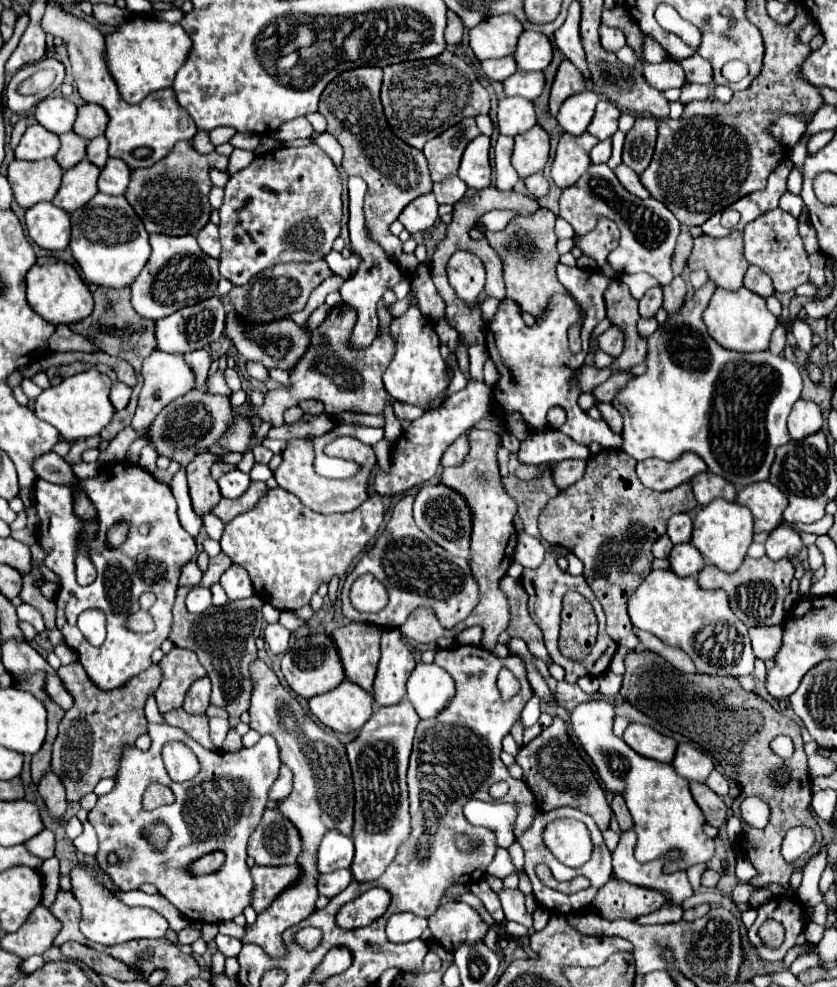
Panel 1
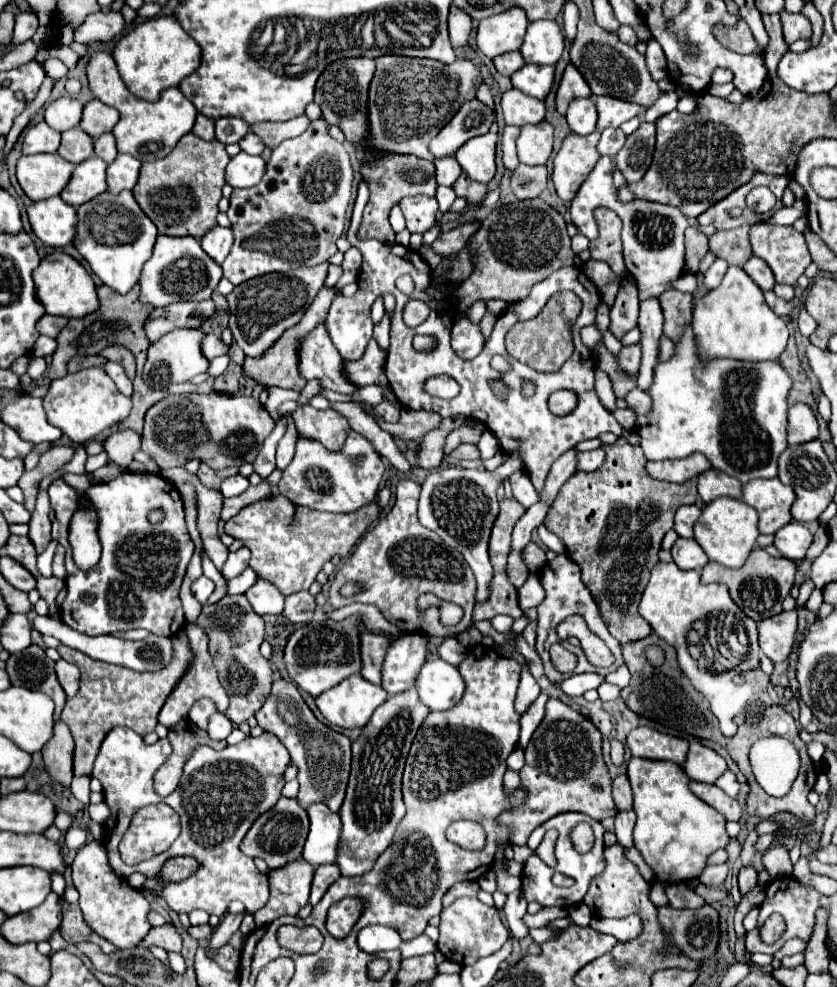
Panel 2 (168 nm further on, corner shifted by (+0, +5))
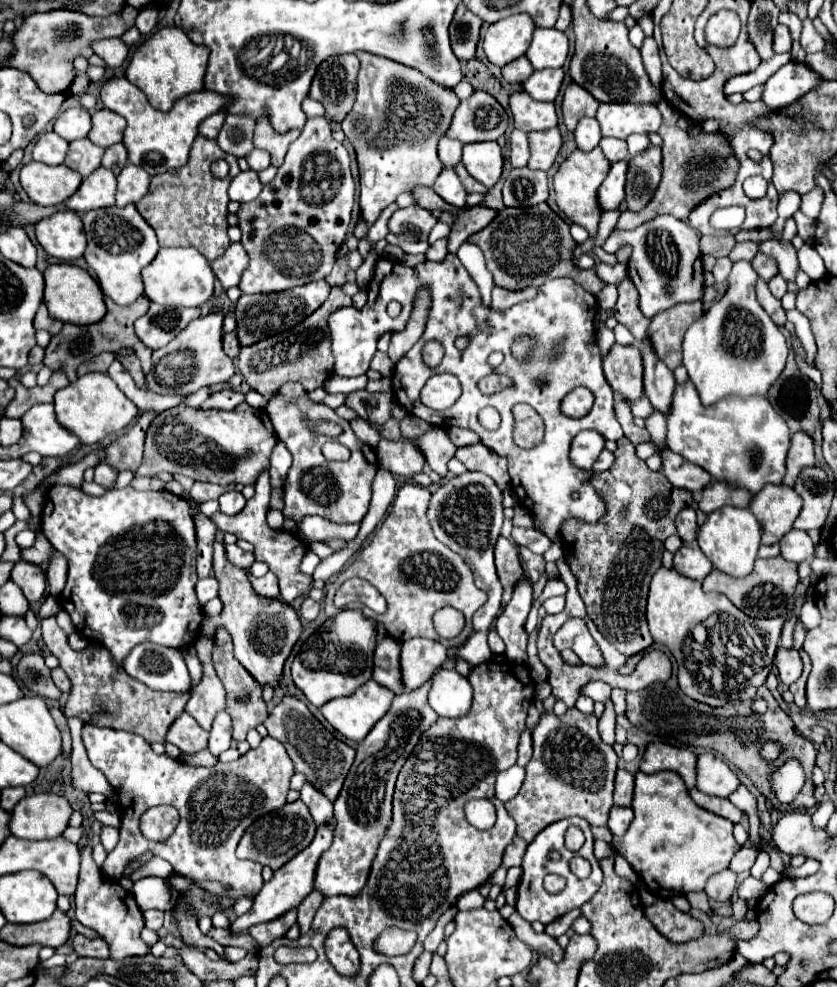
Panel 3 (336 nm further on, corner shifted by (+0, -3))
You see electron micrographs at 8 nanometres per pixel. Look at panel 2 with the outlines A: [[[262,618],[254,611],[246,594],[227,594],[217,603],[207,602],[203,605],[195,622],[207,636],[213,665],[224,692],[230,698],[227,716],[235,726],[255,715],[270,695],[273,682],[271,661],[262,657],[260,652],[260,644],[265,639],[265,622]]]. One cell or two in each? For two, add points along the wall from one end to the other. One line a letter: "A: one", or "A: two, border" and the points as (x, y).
A: one

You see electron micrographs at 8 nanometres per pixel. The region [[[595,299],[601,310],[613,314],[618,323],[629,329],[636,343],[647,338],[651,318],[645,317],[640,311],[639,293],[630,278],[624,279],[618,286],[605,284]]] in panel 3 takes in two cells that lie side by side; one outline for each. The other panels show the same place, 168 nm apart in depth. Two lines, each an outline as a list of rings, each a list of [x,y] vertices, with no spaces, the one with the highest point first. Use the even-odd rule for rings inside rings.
[[[630,278],[624,279],[617,286],[617,301],[611,314],[618,323],[626,326],[632,336],[635,337],[636,343],[647,338],[648,326],[651,318],[645,317],[639,309],[639,293]]]
[[[605,284],[605,287],[595,296],[595,299],[598,301],[601,310],[611,313],[617,301],[617,286],[614,284]]]

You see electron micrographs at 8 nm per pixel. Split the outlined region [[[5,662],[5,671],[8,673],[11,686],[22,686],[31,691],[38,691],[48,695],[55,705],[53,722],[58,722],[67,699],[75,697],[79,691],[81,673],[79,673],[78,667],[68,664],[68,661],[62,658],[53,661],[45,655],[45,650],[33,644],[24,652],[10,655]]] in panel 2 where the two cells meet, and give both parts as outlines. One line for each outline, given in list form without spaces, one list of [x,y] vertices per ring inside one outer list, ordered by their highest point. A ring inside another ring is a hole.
[[[31,644],[24,652],[10,655],[5,662],[11,686],[22,686],[48,695],[55,705],[53,722],[58,722],[67,697],[59,685],[55,661],[48,658],[41,647]]]
[[[61,658],[55,661],[55,672],[59,685],[62,687],[67,699],[75,697],[79,691],[79,679],[81,677],[78,667],[68,664],[68,661]]]

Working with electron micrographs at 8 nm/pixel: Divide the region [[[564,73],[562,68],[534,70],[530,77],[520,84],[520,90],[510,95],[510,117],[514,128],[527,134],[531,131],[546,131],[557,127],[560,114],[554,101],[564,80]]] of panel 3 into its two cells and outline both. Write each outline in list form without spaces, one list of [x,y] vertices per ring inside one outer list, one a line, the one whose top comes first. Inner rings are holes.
[[[562,68],[534,70],[530,77],[520,84],[520,89],[537,101],[554,102],[564,80],[564,73]]]
[[[524,90],[510,95],[510,117],[514,128],[524,131],[546,131],[557,127],[560,114],[551,101],[537,101]]]

